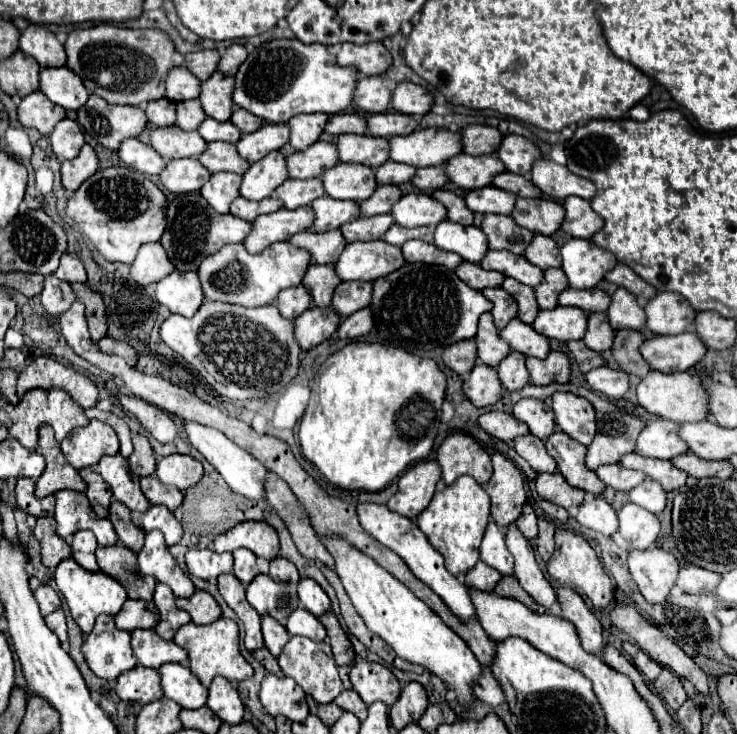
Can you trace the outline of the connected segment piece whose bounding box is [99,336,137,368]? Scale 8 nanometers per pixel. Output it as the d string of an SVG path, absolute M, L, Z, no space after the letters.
M105 336L105 338L99 342L99 348L101 348L101 352L105 352L105 354L121 356L131 368L137 364L137 354L135 354L135 350L133 350L129 344L123 344L123 342L119 342L119 340L111 340L111 338Z

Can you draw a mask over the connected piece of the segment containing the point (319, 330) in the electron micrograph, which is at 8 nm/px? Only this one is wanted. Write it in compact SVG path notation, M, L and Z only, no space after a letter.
M309 308L293 322L293 334L299 348L311 350L317 344L329 340L339 326L339 316L333 308Z

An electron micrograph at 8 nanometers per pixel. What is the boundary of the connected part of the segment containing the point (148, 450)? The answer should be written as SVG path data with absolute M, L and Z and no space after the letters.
M135 434L133 436L133 446L135 446L135 450L129 456L131 474L137 476L137 478L155 474L155 458L153 458L153 448L151 448L149 440L145 436Z

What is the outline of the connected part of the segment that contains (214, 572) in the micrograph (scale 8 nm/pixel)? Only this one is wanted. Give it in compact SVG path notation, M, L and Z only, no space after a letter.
M191 550L185 556L189 574L215 582L219 574L233 570L233 554L217 554L211 550Z

